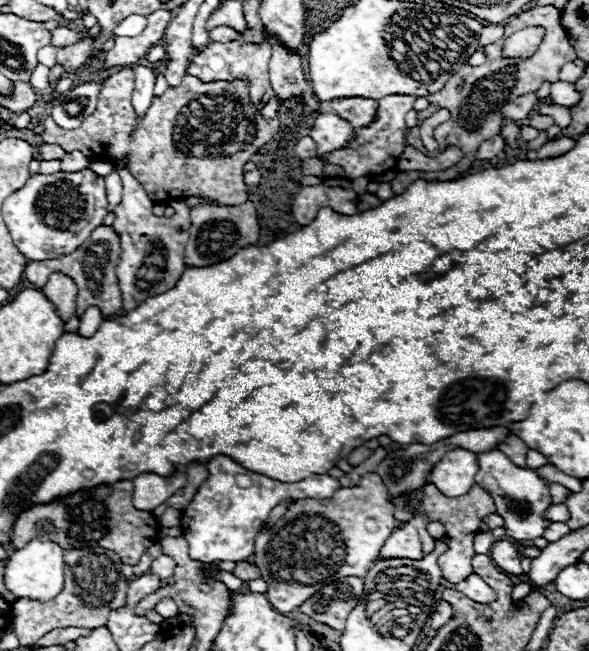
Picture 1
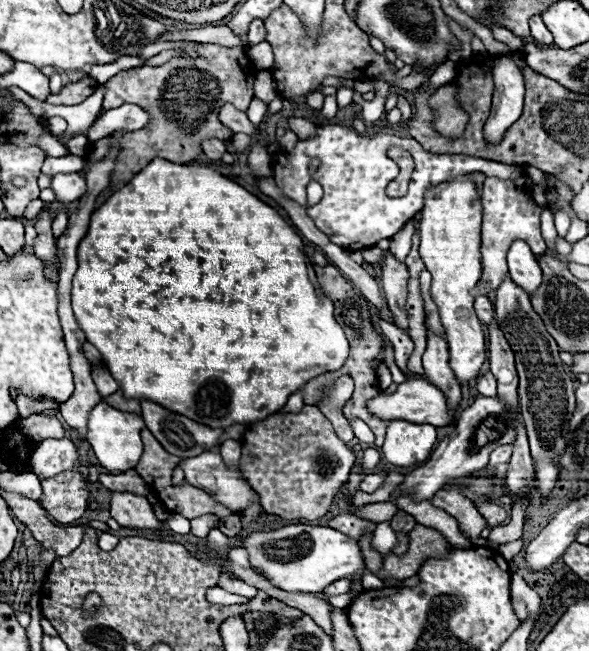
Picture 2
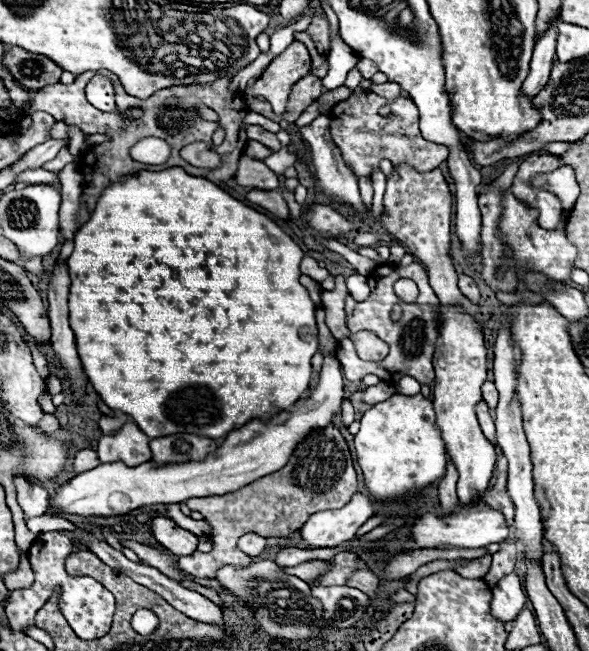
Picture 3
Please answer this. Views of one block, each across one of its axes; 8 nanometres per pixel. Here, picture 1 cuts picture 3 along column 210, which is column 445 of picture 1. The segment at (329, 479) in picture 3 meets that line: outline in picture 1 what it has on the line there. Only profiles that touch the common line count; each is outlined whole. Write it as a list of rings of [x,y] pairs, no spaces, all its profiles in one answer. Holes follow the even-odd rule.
[[[430,484],[430,490],[424,490],[420,494],[420,502],[422,502],[422,510],[424,514],[430,518],[430,520],[436,520],[436,522],[442,522],[446,526],[446,536],[444,536],[444,542],[448,544],[448,550],[438,558],[438,566],[444,574],[444,578],[452,584],[458,584],[462,582],[464,578],[468,578],[470,574],[474,574],[472,570],[472,558],[476,556],[474,552],[474,536],[476,532],[480,530],[480,524],[482,520],[488,516],[488,514],[494,514],[496,512],[496,506],[492,502],[492,496],[488,492],[484,492],[480,486],[472,486],[472,490],[464,496],[458,496],[458,498],[446,498],[444,494],[440,494],[440,490]]]

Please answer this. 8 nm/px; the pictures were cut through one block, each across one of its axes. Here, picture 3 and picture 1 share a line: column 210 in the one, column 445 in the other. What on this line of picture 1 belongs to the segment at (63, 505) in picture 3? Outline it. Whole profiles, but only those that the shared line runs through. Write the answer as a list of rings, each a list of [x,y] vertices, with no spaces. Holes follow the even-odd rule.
[[[454,448],[430,472],[430,482],[448,498],[464,496],[474,486],[478,472],[478,454]]]

